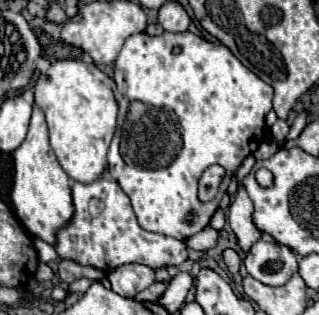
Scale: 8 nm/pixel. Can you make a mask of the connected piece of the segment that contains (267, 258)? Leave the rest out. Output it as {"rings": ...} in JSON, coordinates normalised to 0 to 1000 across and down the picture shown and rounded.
{"rings":[[[803,765],[765,822],[771,867],[803,892],[853,911],[890,905],[928,860],[934,822],[922,797],[865,765]]]}

